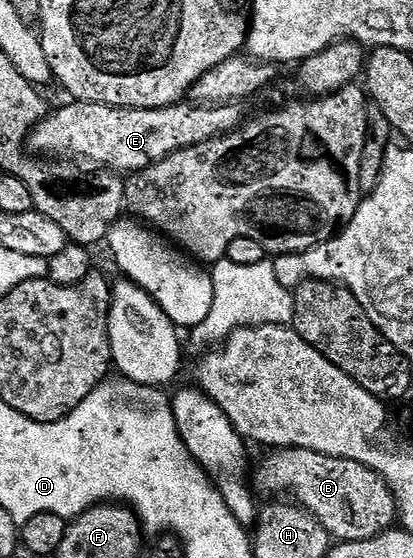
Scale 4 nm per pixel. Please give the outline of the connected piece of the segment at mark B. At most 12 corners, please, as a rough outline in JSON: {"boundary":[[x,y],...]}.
{"boundary":[[273,448],[254,485],[289,493],[337,542],[397,524],[370,467]]}

